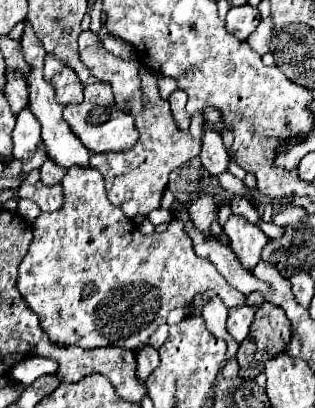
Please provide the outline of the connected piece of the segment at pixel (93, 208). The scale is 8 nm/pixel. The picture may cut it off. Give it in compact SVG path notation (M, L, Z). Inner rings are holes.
M71 166L67 170L67 174L63 176L61 180L61 186L63 186L63 192L65 192L65 202L61 206L61 210L53 212L53 214L41 214L37 220L35 220L35 228L33 228L33 242L31 242L31 248L27 252L27 256L23 258L21 266L19 266L19 274L17 274L17 290L21 294L21 298L25 300L25 304L29 306L29 310L33 310L37 316L39 316L39 322L41 322L41 328L47 332L49 340L53 344L63 344L63 346L79 346L79 348L85 348L85 350L91 350L91 348L101 348L101 346L119 346L119 348L129 348L129 350L135 350L137 346L145 344L151 334L157 330L159 324L163 324L167 320L167 314L173 310L173 308L179 308L179 306L185 306L189 304L199 292L205 292L205 290L213 290L217 292L225 306L227 308L237 308L237 306L243 306L245 304L245 296L237 290L233 290L223 278L221 274L213 268L213 264L209 264L205 258L199 258L193 250L193 240L189 238L189 234L185 232L183 228L183 220L181 218L173 218L167 226L167 230L163 234L141 234L137 224L135 222L129 222L129 218L125 218L125 214L117 208L117 206L105 206L105 186L103 186L103 178L97 170L93 168L81 168L81 166Z

